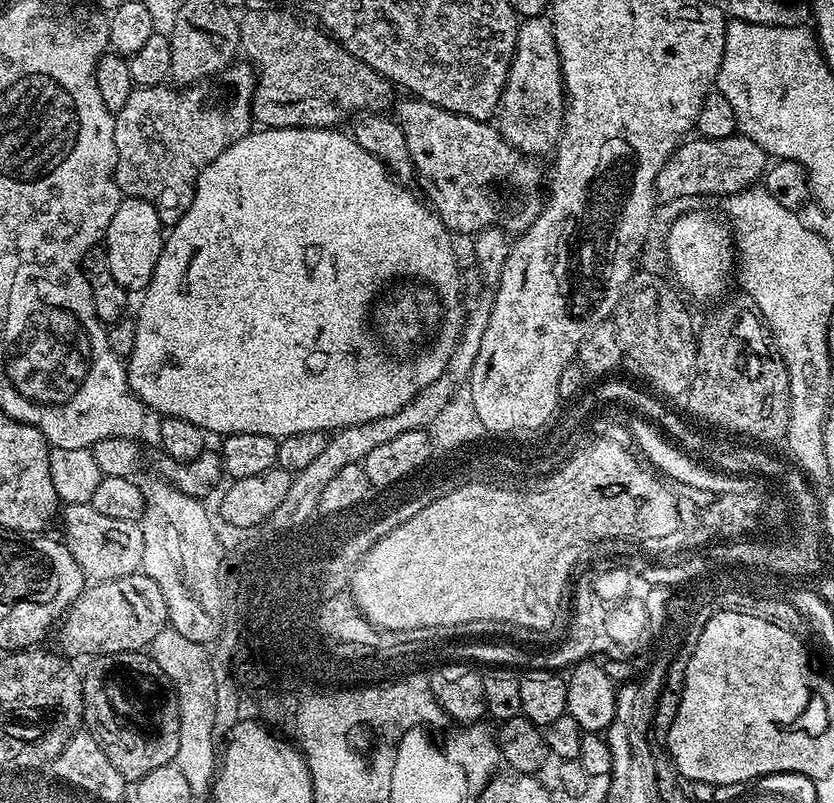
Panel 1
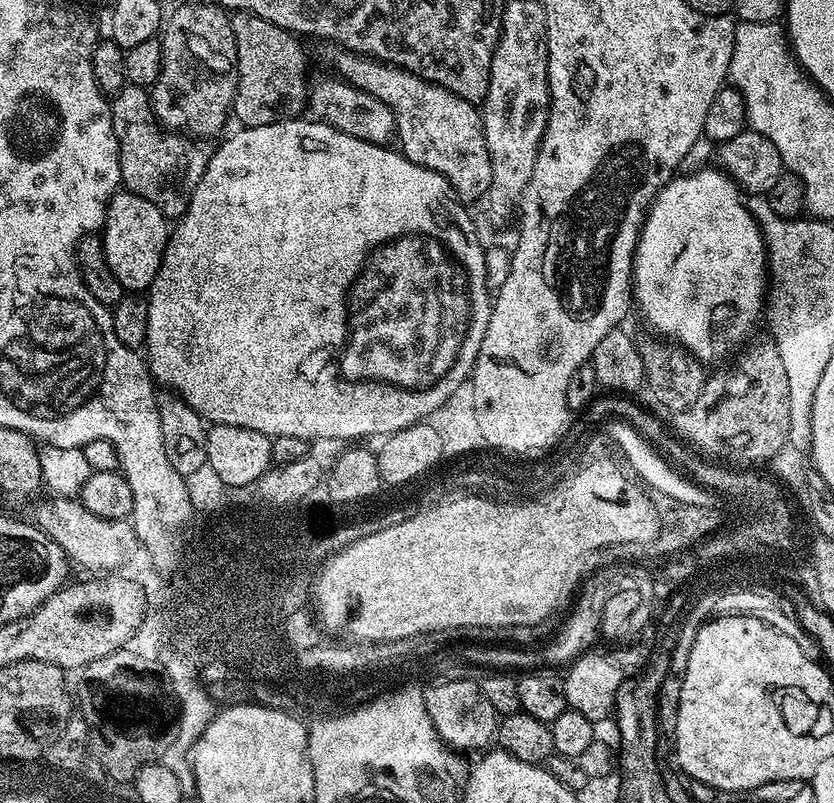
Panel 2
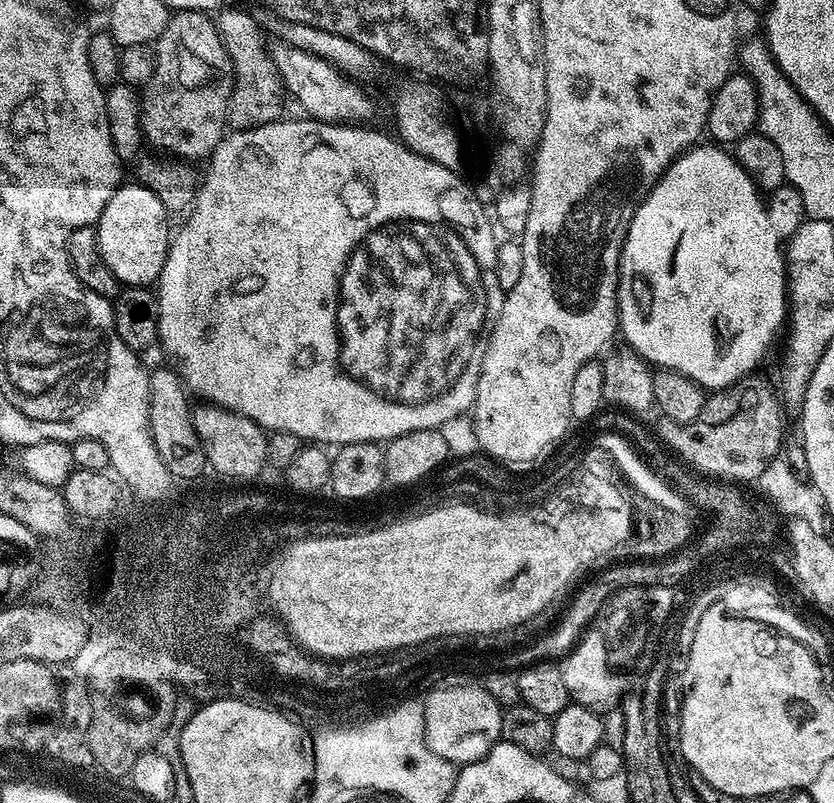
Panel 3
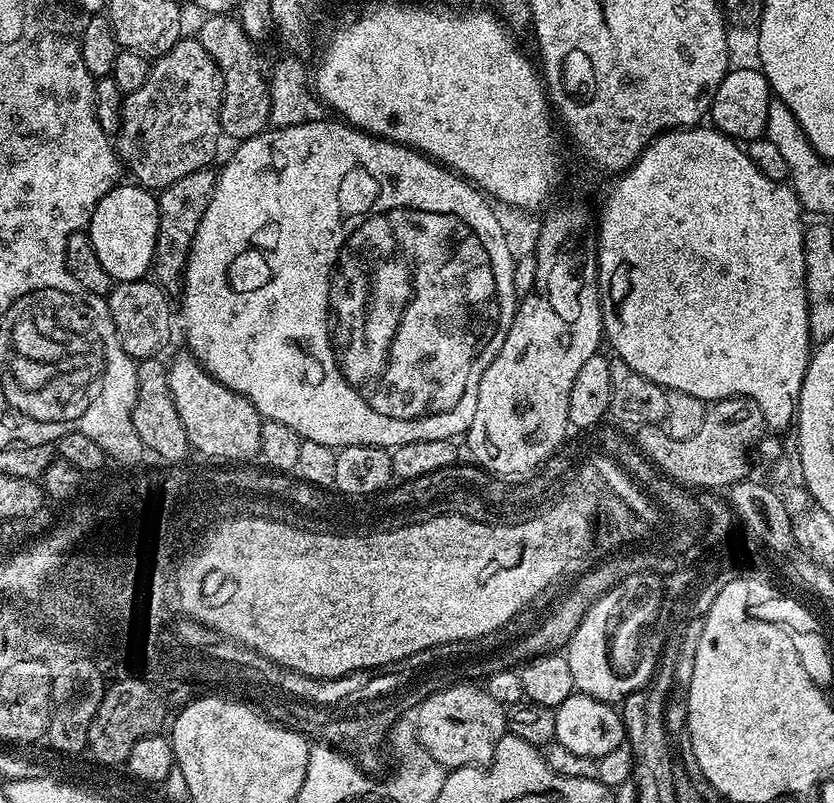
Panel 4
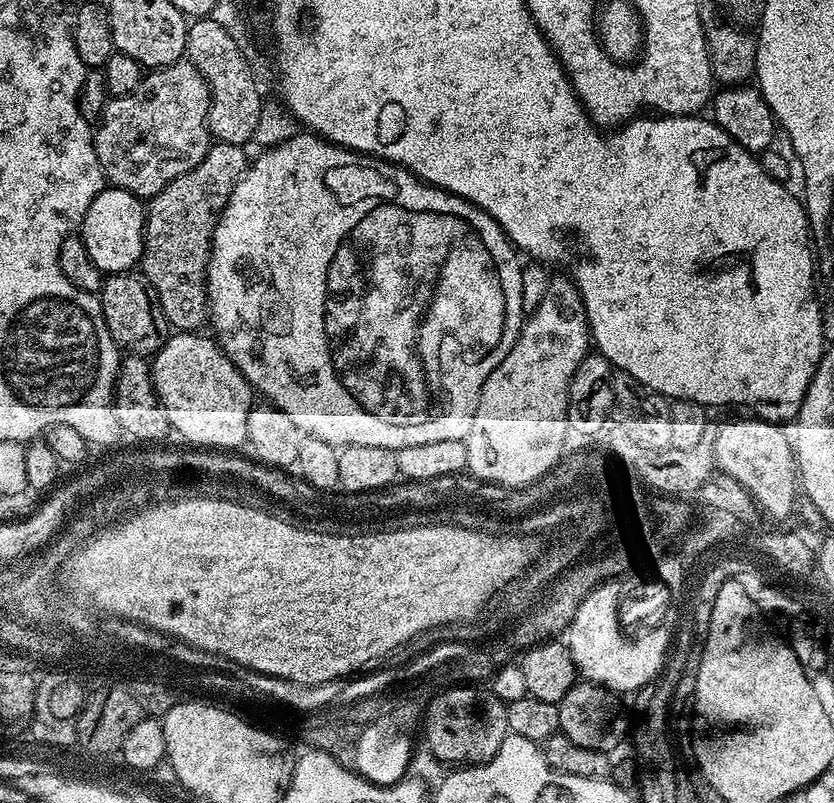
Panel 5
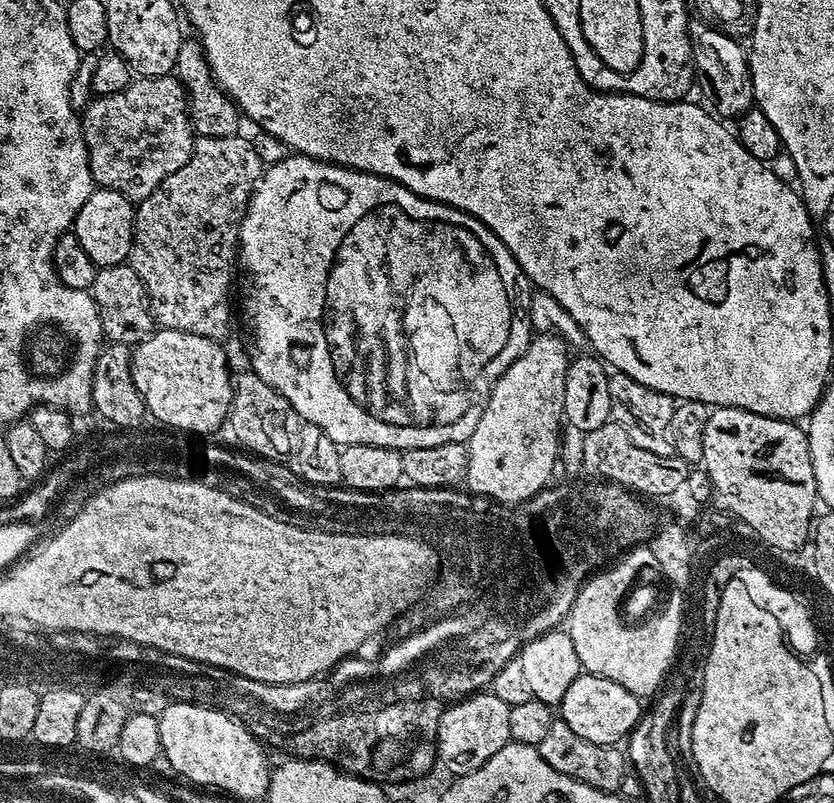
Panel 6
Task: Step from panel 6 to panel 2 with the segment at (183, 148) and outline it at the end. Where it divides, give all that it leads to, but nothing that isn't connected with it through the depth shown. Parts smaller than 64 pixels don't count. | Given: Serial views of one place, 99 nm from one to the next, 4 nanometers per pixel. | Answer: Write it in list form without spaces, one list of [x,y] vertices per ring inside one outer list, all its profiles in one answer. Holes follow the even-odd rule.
[[[215,2],[208,4],[184,4],[167,17],[159,37],[162,46],[162,70],[150,89],[152,112],[165,129],[191,134],[196,138],[216,136],[230,120],[232,100],[238,86],[238,58],[232,29],[232,16]]]

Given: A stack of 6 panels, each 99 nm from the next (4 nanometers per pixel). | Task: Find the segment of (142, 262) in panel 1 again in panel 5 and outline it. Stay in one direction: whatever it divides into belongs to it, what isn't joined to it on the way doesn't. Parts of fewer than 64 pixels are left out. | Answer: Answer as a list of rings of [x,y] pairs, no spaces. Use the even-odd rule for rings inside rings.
[[[106,186],[90,202],[78,234],[86,242],[86,250],[90,250],[90,258],[94,258],[94,266],[100,272],[131,272],[143,261],[145,215],[145,201],[121,188]]]

